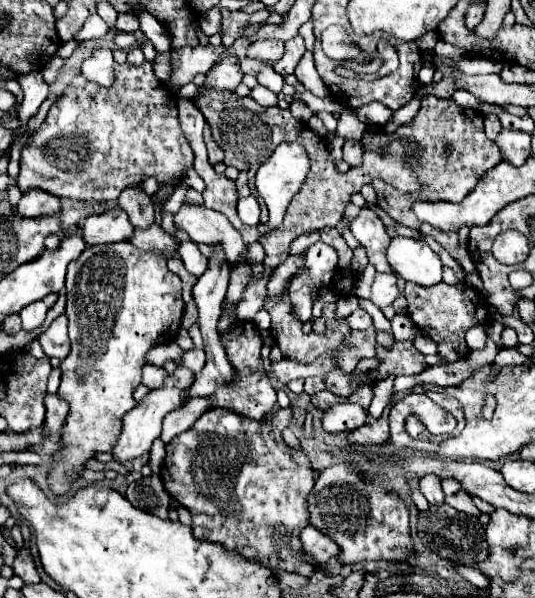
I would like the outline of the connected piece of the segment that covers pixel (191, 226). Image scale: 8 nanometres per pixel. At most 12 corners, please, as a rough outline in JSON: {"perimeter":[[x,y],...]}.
{"perimeter":[[183,204],[173,222],[197,244],[223,242],[231,264],[245,244],[223,214]]}

